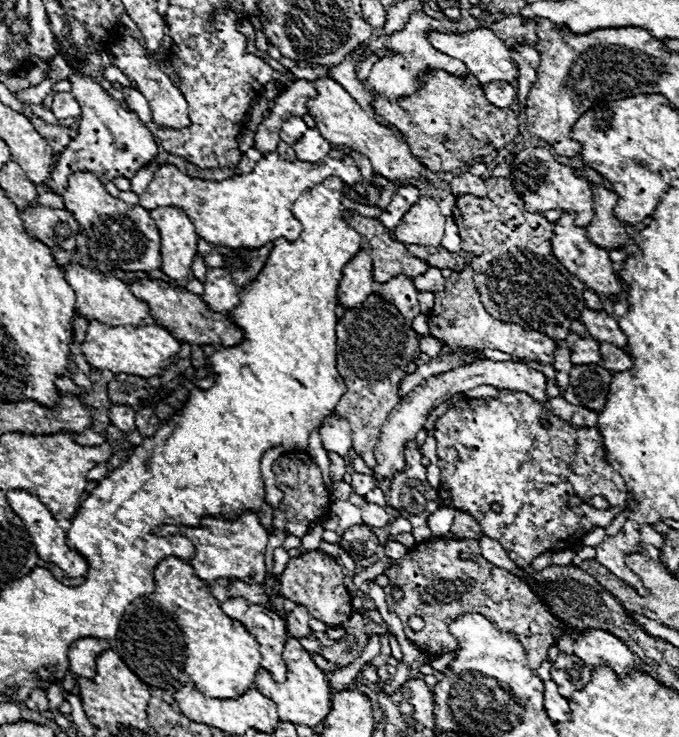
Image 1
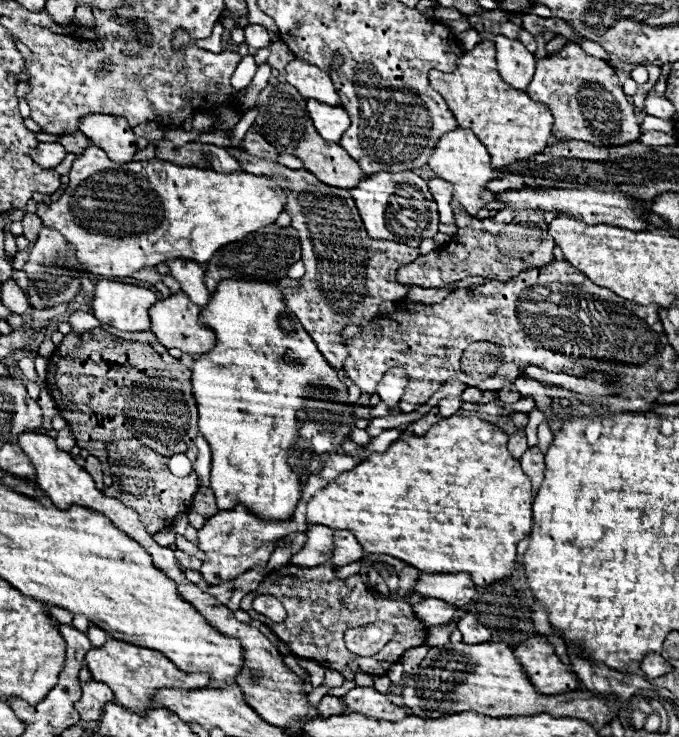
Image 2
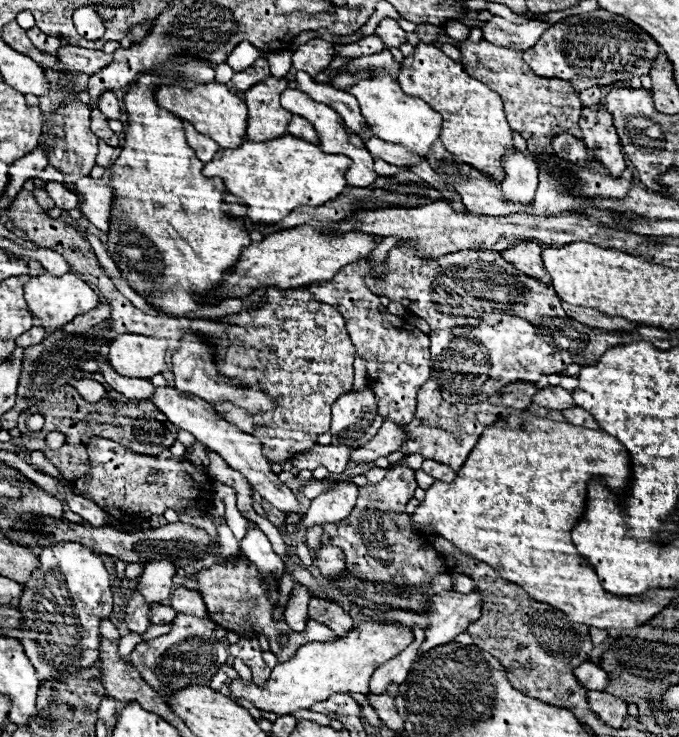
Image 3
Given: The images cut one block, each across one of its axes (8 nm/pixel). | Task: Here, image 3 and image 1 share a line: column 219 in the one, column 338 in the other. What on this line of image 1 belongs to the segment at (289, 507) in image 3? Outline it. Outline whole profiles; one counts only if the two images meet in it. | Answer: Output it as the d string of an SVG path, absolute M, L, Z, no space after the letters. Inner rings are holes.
M336 412L324 420L324 424L318 428L322 444L326 450L332 450L340 456L346 456L352 448L352 428L346 418L340 418Z

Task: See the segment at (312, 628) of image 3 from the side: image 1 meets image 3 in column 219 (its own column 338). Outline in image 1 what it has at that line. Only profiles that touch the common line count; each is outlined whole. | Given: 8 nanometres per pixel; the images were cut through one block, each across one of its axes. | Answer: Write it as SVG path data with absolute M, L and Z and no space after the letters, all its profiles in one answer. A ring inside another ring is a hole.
M304 552L298 558L290 558L286 570L280 574L280 594L292 602L300 602L308 608L310 616L318 618L328 626L340 626L352 614L352 598L342 582L342 566L320 552Z

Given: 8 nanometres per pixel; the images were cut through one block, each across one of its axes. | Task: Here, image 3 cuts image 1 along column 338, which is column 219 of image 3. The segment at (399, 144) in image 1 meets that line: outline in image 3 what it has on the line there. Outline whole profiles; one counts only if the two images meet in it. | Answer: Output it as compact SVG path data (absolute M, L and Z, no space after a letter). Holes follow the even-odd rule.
M216 82L198 84L192 90L184 90L182 86L176 88L176 84L160 86L156 90L156 100L160 108L190 122L196 128L196 132L212 138L214 142L220 144L220 148L238 148L244 142L248 108L238 96L230 94L224 84L216 84Z

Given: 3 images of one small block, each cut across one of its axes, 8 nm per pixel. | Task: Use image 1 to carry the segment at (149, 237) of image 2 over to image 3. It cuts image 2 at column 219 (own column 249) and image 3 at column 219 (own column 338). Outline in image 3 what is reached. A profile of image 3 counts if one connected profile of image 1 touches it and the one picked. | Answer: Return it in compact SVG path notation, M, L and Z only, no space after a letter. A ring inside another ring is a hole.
M286 134L268 142L246 140L240 148L220 150L202 174L222 178L226 190L246 202L252 222L278 222L300 206L322 206L334 200L348 186L344 172L350 166L346 156L324 154L316 144Z

